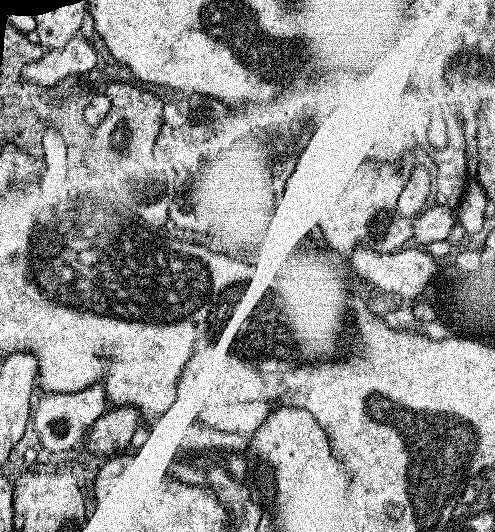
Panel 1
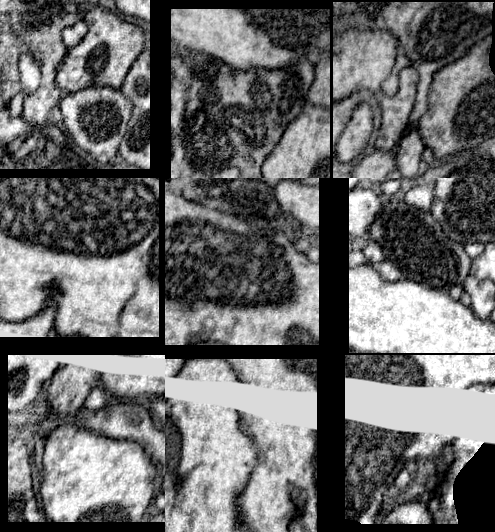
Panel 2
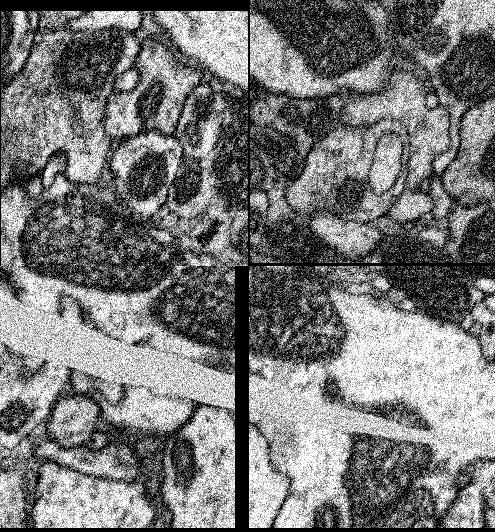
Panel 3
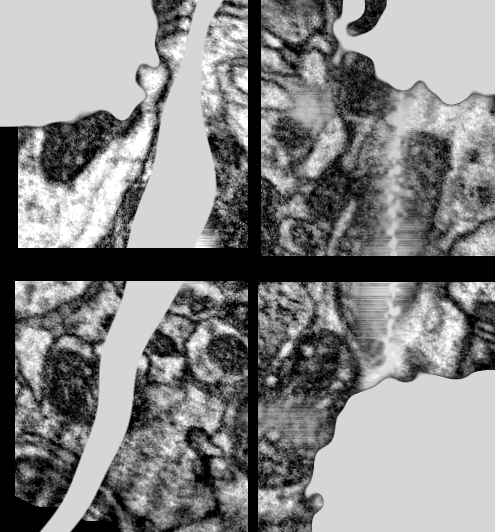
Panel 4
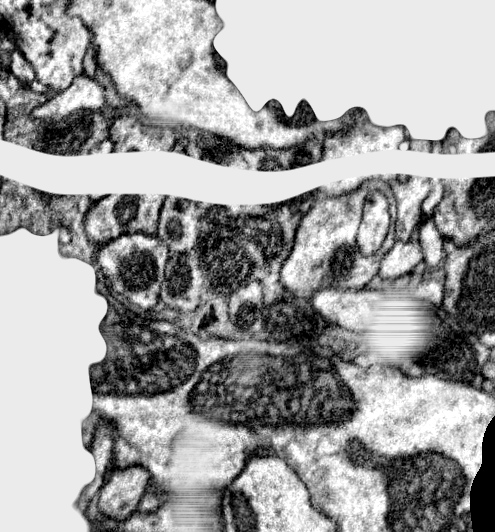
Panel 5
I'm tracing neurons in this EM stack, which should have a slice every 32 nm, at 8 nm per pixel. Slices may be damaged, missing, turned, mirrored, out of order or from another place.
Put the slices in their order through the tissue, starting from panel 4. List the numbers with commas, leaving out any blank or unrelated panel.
4, 3, 5, 2, 1

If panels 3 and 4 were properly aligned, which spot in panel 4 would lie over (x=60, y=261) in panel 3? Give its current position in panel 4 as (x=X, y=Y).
(x=289, y=450)

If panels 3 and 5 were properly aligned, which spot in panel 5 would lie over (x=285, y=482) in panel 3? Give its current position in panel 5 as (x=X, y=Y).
(x=329, y=528)

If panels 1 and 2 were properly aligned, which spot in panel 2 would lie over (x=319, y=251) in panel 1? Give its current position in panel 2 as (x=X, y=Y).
(x=250, y=184)

